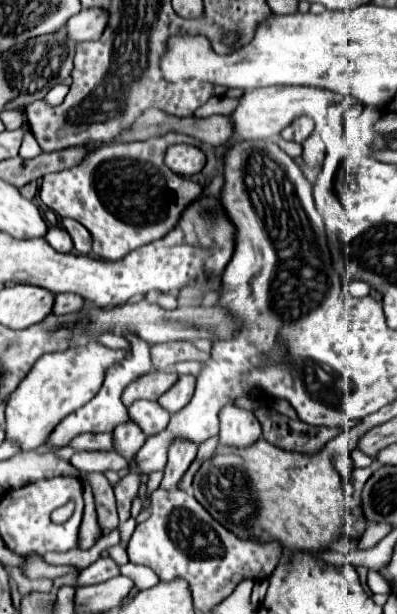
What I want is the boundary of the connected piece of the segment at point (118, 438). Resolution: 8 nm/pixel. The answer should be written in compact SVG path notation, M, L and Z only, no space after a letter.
M125 422L119 424L115 430L115 442L119 444L119 454L125 456L127 460L131 460L135 456L135 452L145 444L145 434L141 432L141 428L135 422Z

